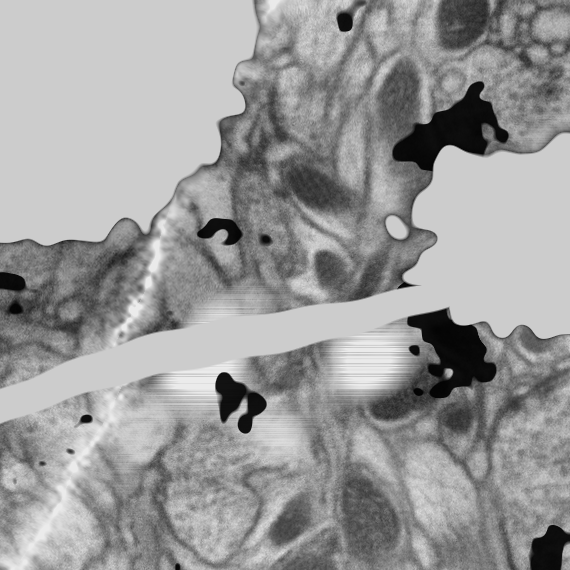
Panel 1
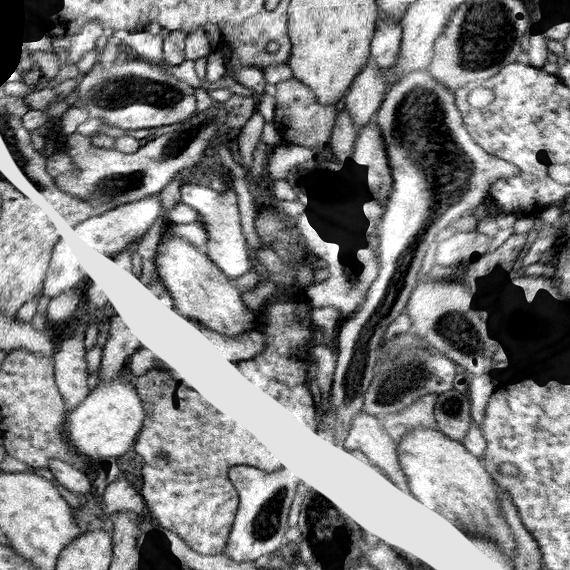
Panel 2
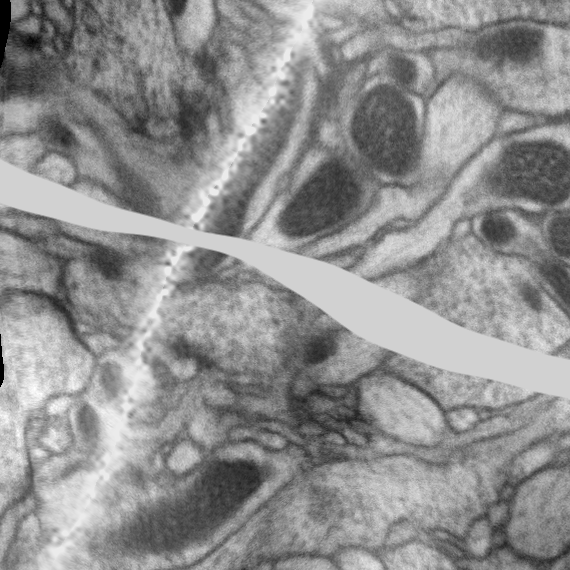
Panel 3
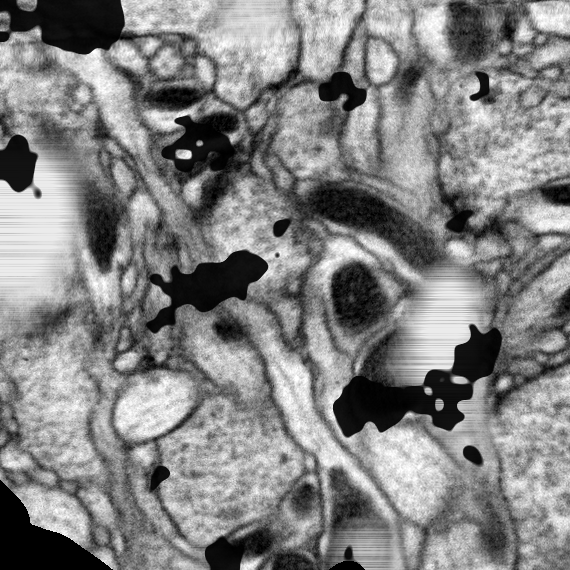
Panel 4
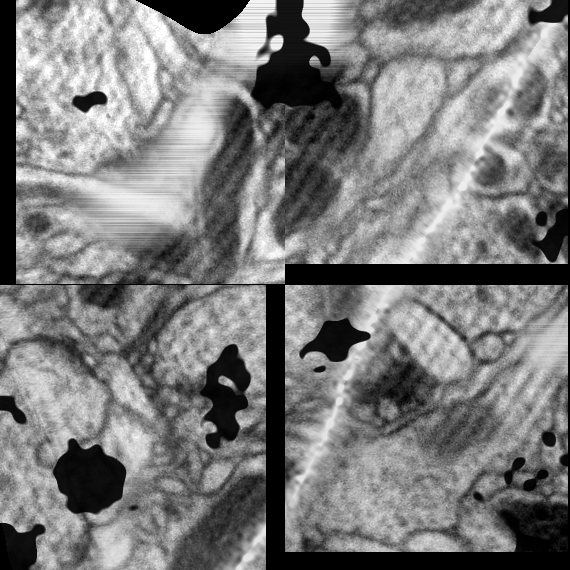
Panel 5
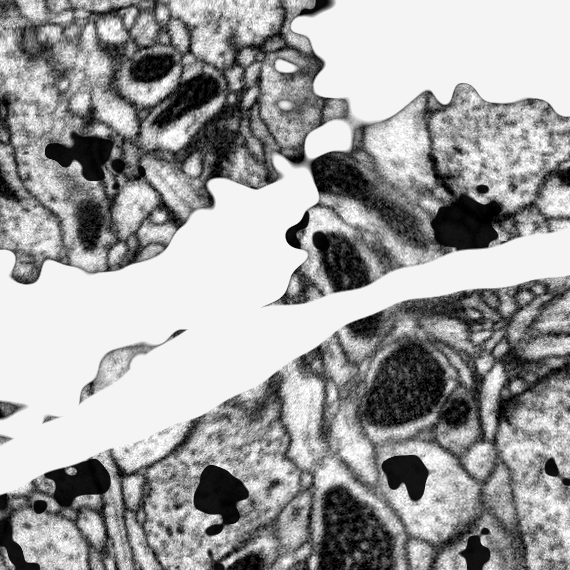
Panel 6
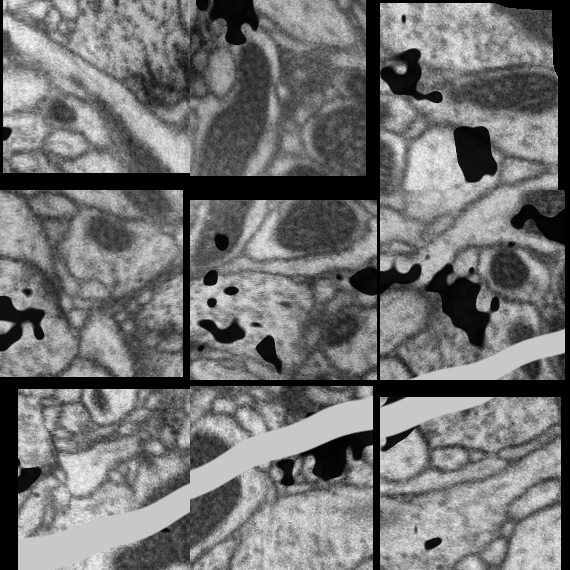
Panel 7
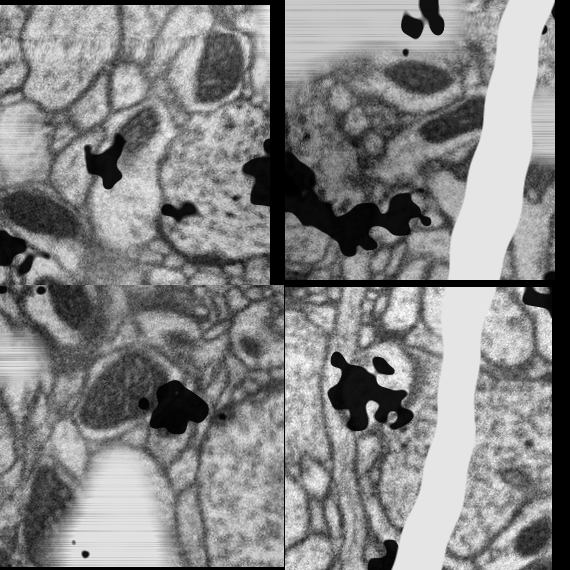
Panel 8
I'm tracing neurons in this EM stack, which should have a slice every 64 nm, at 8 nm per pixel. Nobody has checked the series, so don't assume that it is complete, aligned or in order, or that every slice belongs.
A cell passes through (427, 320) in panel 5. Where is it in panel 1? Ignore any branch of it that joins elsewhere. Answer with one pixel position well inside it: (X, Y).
(147, 426)

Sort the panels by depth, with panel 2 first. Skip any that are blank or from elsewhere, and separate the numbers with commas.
2, 1, 8, 6, 4, 3, 7, 5

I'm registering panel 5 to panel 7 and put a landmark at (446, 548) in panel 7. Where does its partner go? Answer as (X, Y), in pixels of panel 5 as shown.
(526, 436)

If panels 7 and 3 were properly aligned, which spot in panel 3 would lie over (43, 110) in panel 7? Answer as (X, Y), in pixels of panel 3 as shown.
(37, 131)

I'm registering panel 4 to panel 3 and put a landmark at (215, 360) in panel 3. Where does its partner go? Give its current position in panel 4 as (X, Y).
(198, 226)

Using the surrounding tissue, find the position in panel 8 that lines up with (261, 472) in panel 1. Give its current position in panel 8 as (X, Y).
(522, 469)

